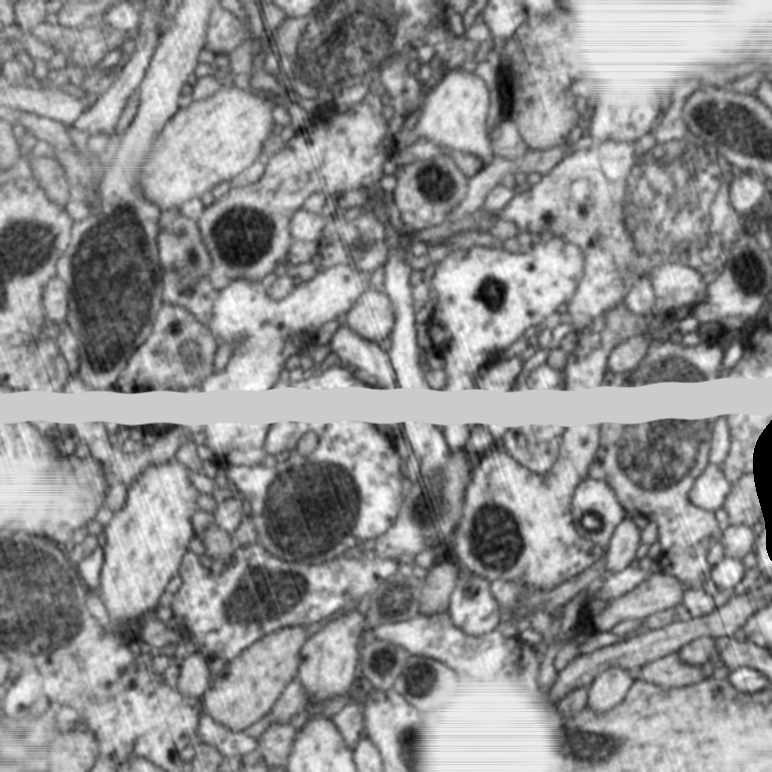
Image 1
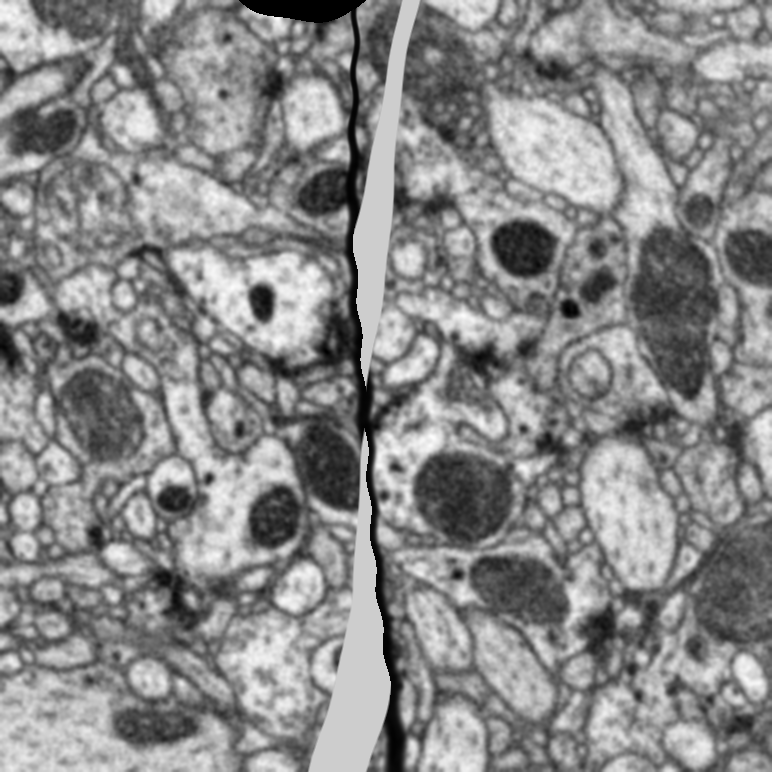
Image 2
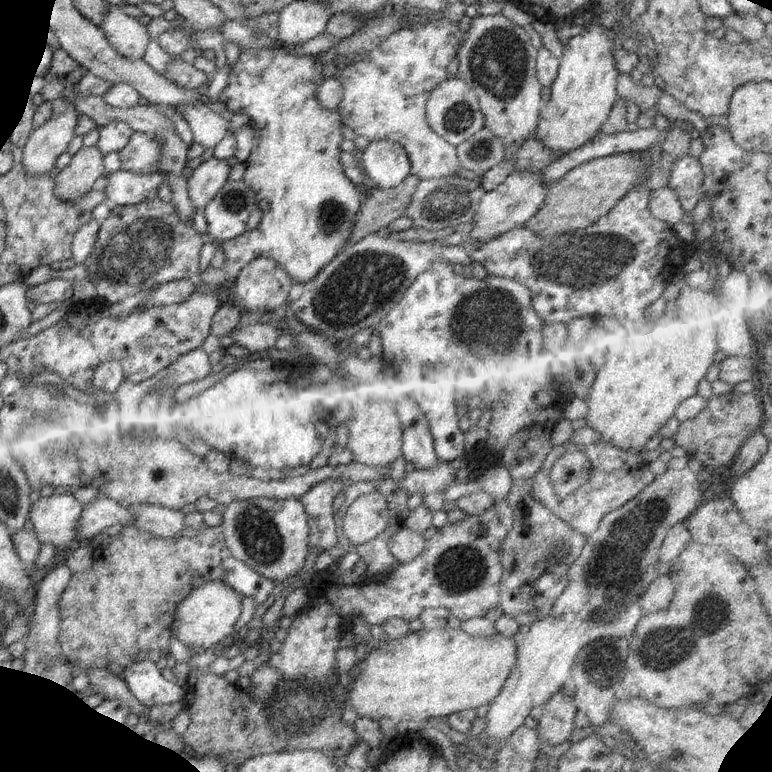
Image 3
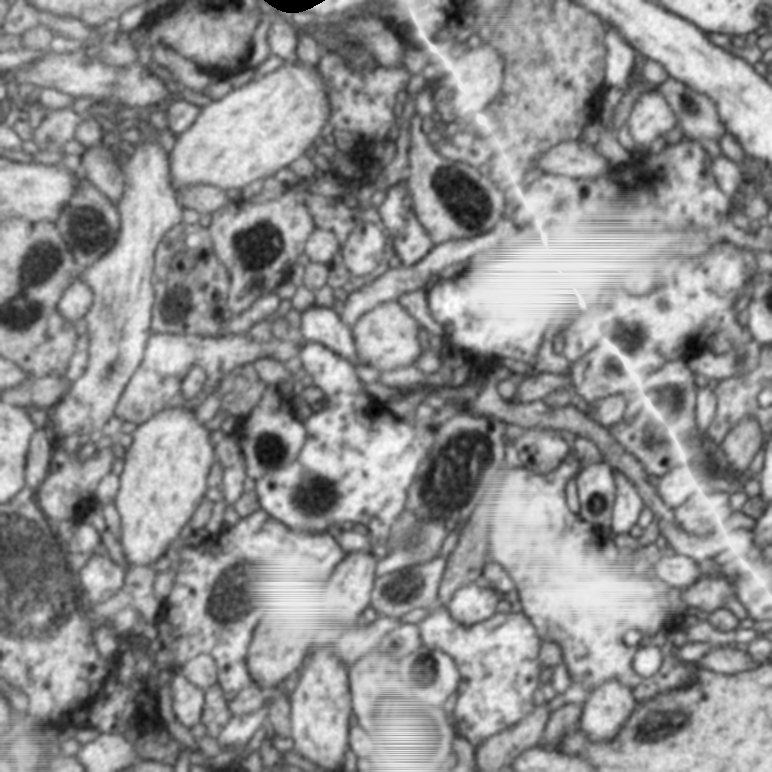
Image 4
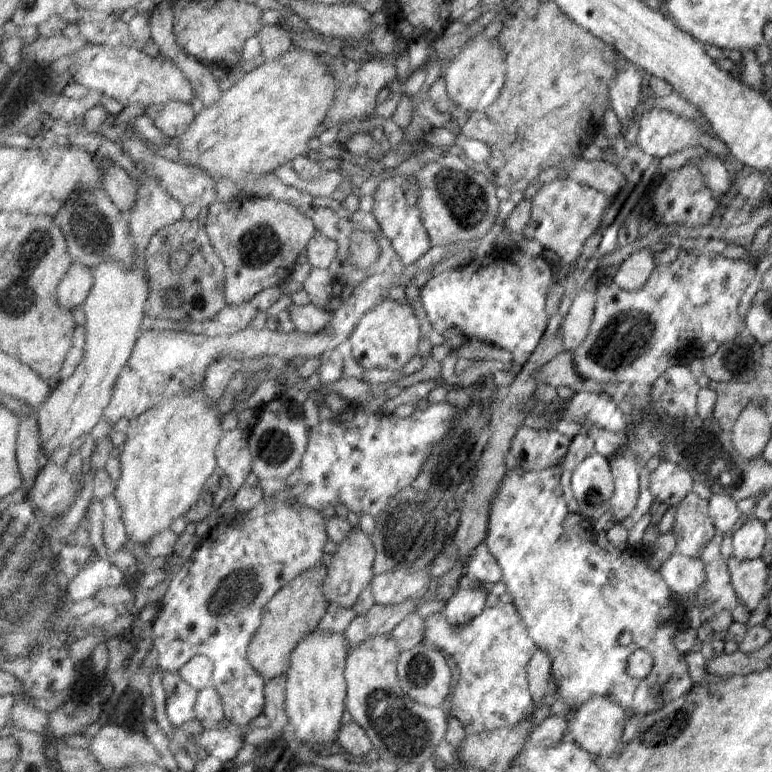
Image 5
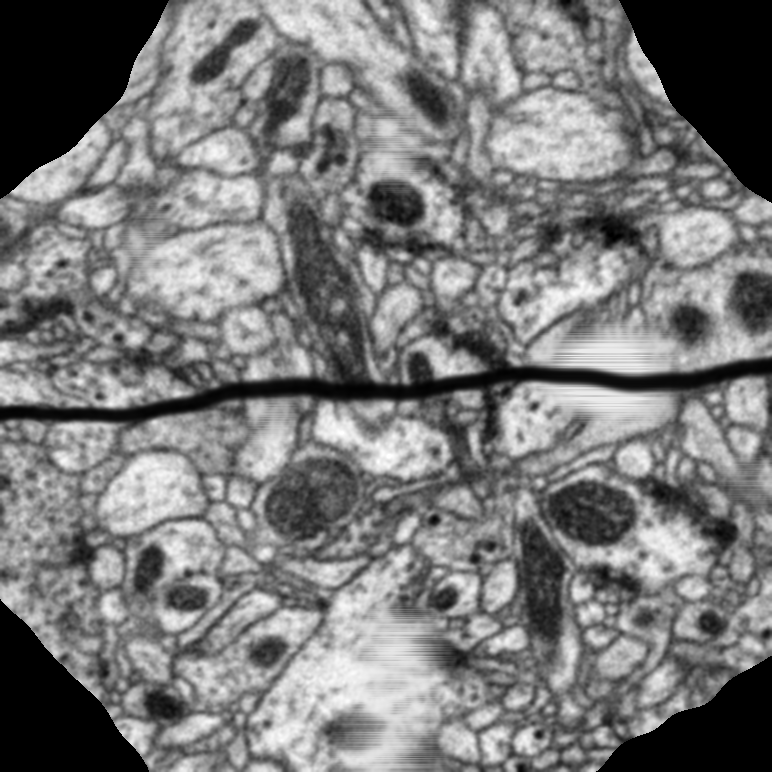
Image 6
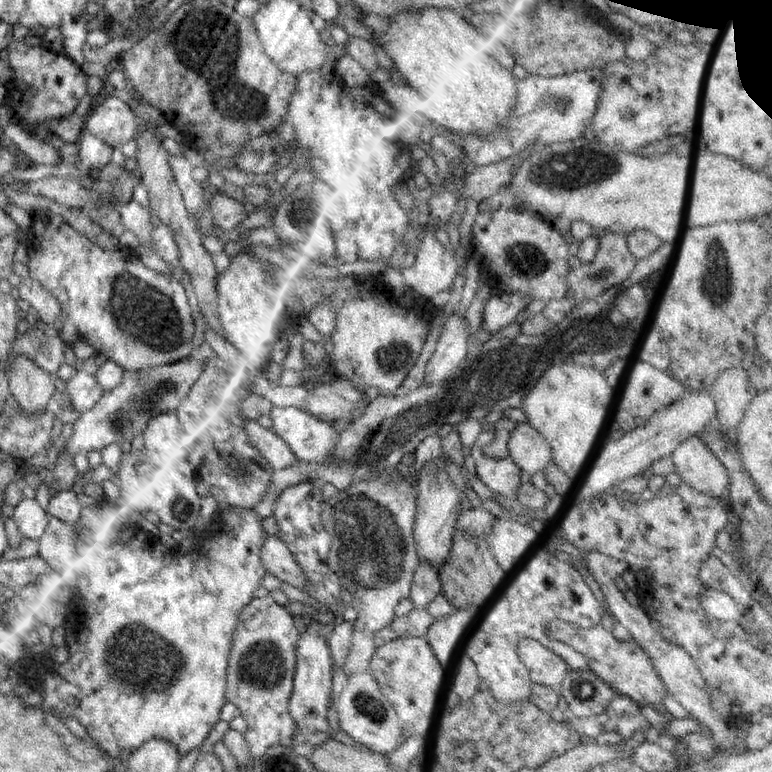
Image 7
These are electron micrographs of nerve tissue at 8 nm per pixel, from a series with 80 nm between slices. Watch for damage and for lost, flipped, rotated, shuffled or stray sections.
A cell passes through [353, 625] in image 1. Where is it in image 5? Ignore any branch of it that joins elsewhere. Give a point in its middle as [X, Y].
[351, 568]

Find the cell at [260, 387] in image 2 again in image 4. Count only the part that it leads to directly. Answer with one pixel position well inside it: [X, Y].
[534, 388]

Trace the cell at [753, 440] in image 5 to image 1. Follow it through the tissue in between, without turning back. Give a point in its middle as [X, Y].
[746, 500]

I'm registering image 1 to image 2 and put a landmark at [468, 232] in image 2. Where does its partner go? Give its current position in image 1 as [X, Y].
[299, 217]

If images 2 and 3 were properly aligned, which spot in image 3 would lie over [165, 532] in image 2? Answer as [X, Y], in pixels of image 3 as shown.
[243, 166]

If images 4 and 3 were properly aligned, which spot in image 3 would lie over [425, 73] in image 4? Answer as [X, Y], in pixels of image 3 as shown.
[241, 664]

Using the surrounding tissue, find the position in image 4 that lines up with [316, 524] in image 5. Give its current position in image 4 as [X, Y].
[316, 528]

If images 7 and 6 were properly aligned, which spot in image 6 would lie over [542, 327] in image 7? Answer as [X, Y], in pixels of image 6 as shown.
[328, 222]

